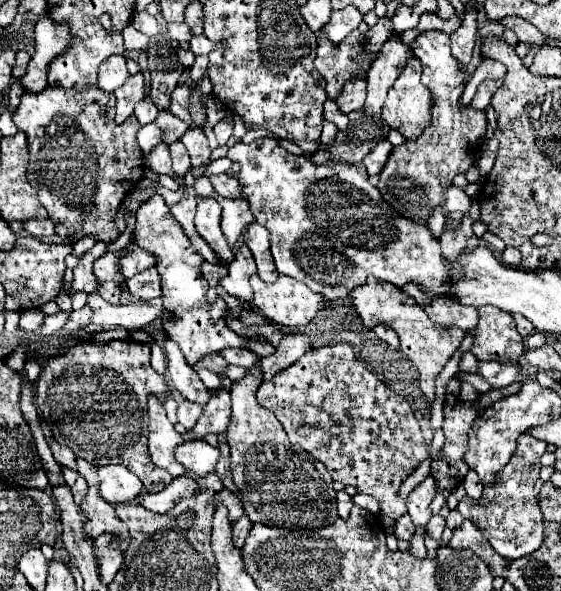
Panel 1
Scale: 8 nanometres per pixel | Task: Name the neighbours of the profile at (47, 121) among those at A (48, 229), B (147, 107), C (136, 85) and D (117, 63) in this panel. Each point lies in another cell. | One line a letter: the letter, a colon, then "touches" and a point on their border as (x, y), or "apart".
A: touches (54, 226)
B: touches (137, 119)
C: touches (115, 111)
D: touches (104, 90)

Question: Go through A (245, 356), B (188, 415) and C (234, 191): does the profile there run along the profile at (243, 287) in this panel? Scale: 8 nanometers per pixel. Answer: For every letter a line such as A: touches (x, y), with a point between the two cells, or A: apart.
A: apart
B: apart
C: apart

